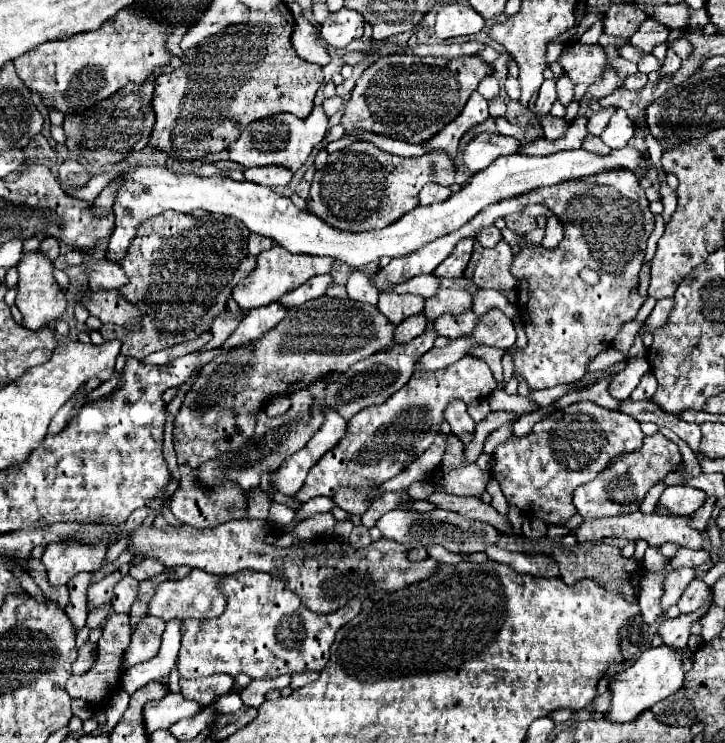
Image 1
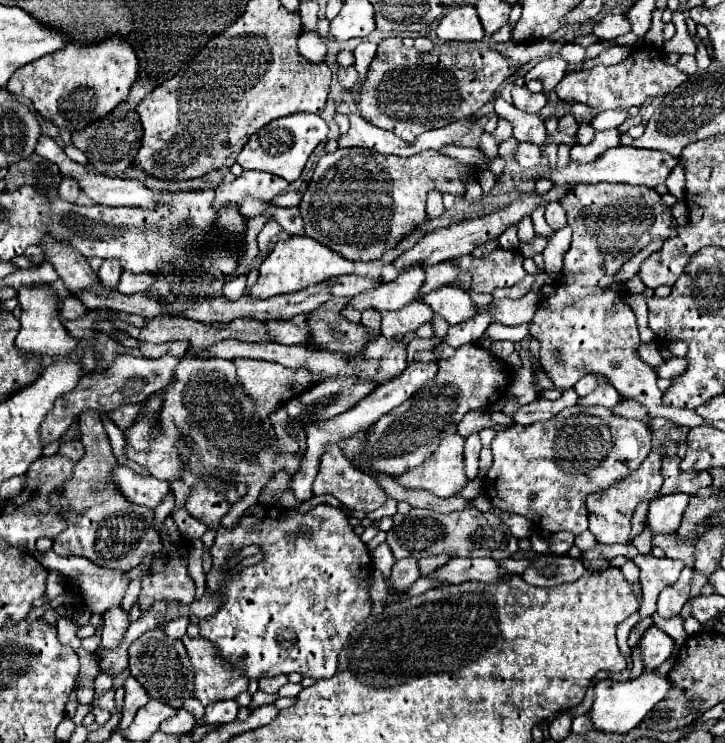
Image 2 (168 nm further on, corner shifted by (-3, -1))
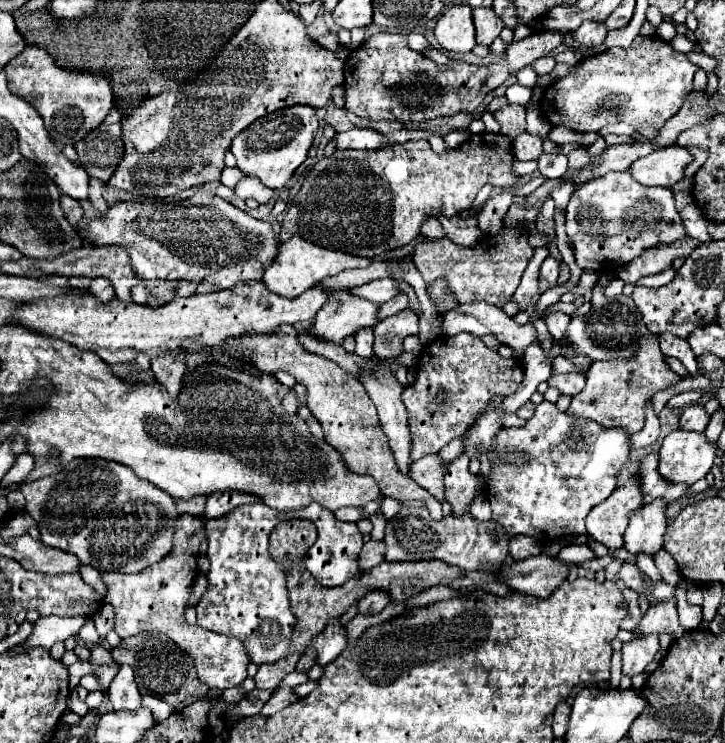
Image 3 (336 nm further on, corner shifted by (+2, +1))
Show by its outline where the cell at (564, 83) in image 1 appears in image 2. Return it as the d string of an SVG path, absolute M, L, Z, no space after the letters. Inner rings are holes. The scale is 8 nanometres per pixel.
M567 114L567 116L563 116L559 120L559 132L563 132L563 134L573 136L577 132L577 128L579 128L579 124L577 124L577 120L571 114Z

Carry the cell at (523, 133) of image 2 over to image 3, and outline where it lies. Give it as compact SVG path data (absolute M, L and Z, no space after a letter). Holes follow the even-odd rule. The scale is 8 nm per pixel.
M524 132L518 138L514 138L512 152L514 152L514 158L518 160L536 160L542 154L542 138L536 134Z

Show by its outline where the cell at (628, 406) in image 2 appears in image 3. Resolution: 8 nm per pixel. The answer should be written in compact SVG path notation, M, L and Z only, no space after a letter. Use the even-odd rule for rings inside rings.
M648 332L640 340L632 358L594 362L590 366L590 370L586 372L584 390L572 398L568 412L574 416L592 418L606 428L622 426L630 434L634 434L634 432L644 428L644 404L646 404L646 400L650 400L658 390L672 386L676 380L678 380L678 374L674 374L662 360L658 336Z

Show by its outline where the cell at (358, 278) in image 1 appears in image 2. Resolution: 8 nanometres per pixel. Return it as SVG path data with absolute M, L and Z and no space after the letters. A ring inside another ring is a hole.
M365 310L361 324L369 330L369 340L379 338L379 334L381 334L381 314L377 310Z

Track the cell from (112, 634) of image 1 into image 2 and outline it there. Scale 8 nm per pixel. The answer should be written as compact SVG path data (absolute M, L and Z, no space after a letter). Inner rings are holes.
M113 606L103 614L103 630L101 630L101 648L117 648L127 632L129 620L127 612L119 606Z

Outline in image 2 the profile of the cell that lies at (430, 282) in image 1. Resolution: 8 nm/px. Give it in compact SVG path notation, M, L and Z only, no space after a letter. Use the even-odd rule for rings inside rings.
M441 286L429 292L423 302L427 302L437 314L441 314L451 326L465 322L477 314L477 304L471 300L469 292L455 286Z

